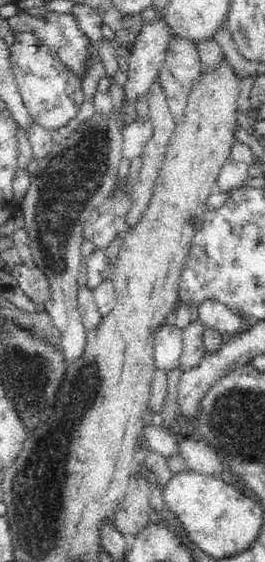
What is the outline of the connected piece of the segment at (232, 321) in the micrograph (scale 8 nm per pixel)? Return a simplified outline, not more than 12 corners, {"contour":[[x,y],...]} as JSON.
{"contour":[[207,299],[198,305],[199,320],[223,334],[242,331],[242,316],[223,303]]}

